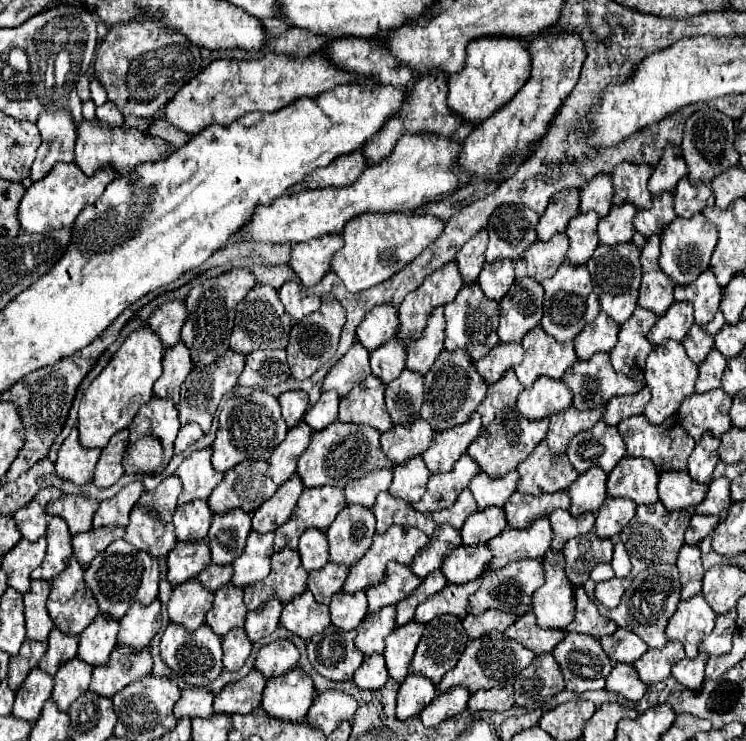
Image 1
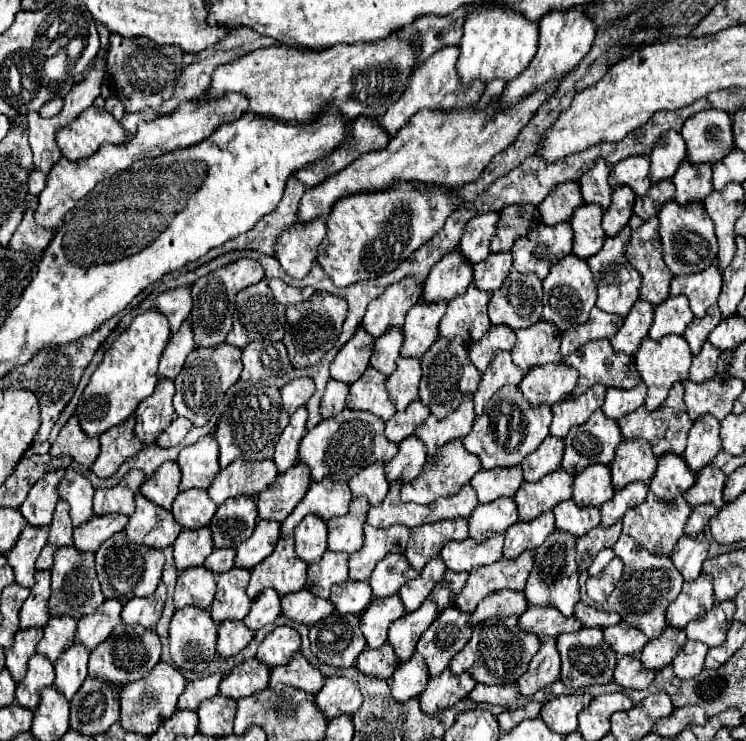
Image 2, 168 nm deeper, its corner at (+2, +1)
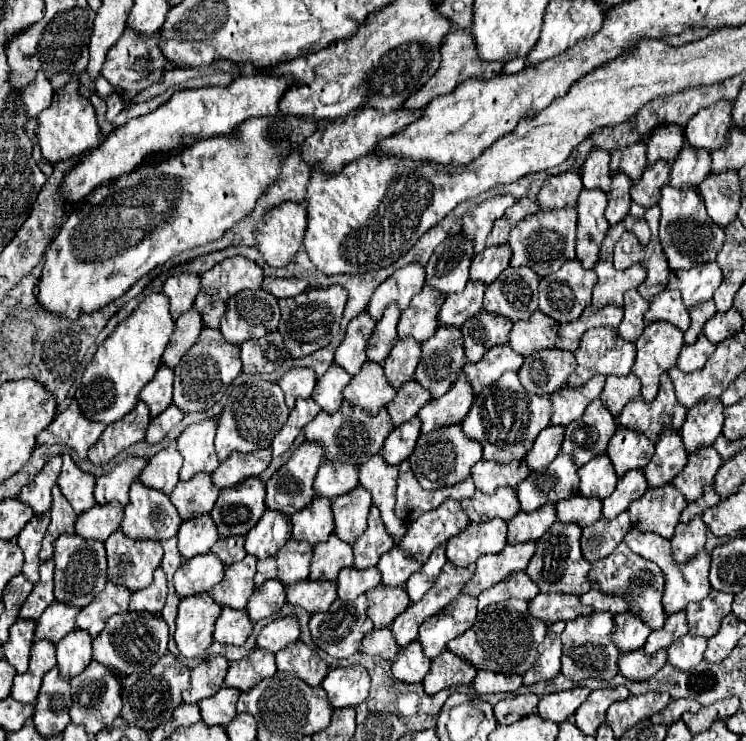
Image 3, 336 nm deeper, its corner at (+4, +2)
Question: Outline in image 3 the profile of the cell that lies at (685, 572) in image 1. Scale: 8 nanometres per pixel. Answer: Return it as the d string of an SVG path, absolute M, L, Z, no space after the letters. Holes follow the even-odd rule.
M693 518L689 524L679 524L671 538L671 552L677 564L687 562L705 546L707 526L701 518Z

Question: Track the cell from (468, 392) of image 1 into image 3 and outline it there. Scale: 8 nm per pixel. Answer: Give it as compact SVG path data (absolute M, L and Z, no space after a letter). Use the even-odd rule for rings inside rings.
M439 326L435 336L421 344L421 362L415 370L417 380L431 398L441 398L457 380L457 372L465 366L463 334L453 326Z

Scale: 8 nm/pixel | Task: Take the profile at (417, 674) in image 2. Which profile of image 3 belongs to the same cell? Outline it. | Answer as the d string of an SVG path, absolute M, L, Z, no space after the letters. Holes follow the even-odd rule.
M415 640L409 646L401 648L395 662L393 662L393 678L397 682L407 682L407 684L417 684L423 682L431 668L429 658L425 658L421 644Z

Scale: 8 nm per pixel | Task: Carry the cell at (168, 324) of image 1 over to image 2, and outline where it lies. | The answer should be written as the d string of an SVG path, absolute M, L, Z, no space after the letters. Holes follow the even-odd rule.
M177 287L171 291L163 291L155 299L155 307L169 319L171 333L179 331L179 325L189 317L191 313L191 289L189 287Z

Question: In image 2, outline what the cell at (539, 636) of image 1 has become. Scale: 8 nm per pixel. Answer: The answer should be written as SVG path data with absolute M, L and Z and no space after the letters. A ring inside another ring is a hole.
M539 605L527 607L527 611L519 617L519 623L525 631L539 635L539 639L559 637L561 633L573 633L581 629L581 621L575 615L565 617L555 607L539 607Z

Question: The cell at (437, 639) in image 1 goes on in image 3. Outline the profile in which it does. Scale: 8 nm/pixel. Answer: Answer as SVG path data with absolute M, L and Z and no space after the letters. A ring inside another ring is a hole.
M459 596L455 602L445 606L439 614L431 616L419 626L419 642L429 660L437 658L449 640L461 636L475 624L477 600Z

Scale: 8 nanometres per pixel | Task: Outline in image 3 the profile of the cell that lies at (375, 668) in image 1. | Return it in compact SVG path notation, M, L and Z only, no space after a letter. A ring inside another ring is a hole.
M385 628L385 630L373 630L369 636L365 636L361 652L369 654L369 656L381 656L387 662L393 662L393 658L397 658L399 646L397 646L391 630Z

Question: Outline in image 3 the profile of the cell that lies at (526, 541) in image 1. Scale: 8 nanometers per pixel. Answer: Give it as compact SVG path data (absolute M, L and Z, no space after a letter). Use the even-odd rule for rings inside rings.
M545 504L529 514L519 512L517 516L513 516L507 526L509 526L509 534L507 534L507 542L509 544L519 544L519 542L531 542L531 540L539 540L555 522L555 506L553 504Z

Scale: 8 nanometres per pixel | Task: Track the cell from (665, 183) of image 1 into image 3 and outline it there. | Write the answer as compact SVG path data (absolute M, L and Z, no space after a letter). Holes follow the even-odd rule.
M673 124L657 126L657 130L653 130L653 134L647 140L649 164L655 164L659 160L673 164L683 144L685 144L685 138L683 138L681 126L673 126Z

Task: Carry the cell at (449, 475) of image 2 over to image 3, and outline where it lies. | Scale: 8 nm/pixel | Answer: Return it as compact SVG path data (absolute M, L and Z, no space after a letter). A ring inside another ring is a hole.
M455 424L455 426L439 428L435 432L427 434L427 436L419 436L415 452L409 458L409 464L411 464L411 470L415 472L415 478L419 480L421 488L425 488L425 490L439 490L439 488L453 486L457 482L465 480L469 476L471 466L475 462L479 462L481 456L483 456L481 444L475 442L475 440L465 438L463 432L461 432L461 426ZM417 454L421 454L421 456L417 458Z

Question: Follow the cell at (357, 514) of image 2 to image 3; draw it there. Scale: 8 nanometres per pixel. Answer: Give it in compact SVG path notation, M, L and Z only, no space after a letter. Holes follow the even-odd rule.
M357 486L349 494L335 498L331 506L333 506L333 516L335 516L335 534L343 542L355 544L367 526L367 514L371 508L369 492Z

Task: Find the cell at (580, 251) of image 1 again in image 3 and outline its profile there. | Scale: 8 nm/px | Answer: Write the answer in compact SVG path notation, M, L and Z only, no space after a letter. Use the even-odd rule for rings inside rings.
M581 190L577 202L577 258L585 268L593 268L599 256L599 246L609 230L603 216L607 196L601 190Z

